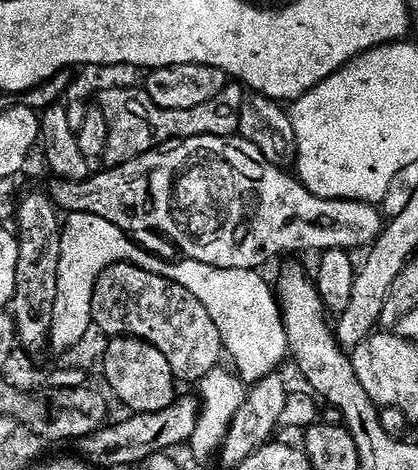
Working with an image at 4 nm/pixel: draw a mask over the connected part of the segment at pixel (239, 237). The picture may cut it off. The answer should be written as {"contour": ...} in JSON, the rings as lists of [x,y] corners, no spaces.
{"contour":[[[236,134],[224,139],[222,136],[198,136],[176,143],[166,150],[146,152],[143,156],[133,158],[133,162],[125,162],[116,168],[104,167],[103,172],[96,171],[87,180],[60,180],[52,179],[49,195],[52,203],[63,214],[93,214],[97,218],[105,218],[105,222],[113,222],[113,226],[123,229],[128,234],[134,232],[160,232],[163,236],[175,240],[177,247],[183,251],[182,255],[189,260],[205,262],[214,268],[254,268],[262,269],[262,264],[278,258],[282,252],[311,252],[322,254],[331,248],[356,250],[355,248],[370,249],[376,238],[380,236],[385,227],[385,217],[376,205],[362,204],[359,200],[322,200],[313,195],[304,184],[299,183],[294,175],[286,176],[284,169],[278,164],[271,164],[257,146],[253,146],[242,136]]]}

